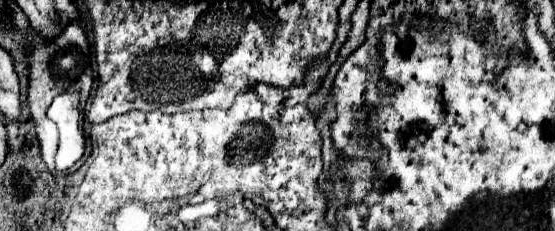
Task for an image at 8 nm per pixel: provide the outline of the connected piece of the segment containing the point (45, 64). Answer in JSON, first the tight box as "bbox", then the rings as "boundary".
{"bbox":[28,22,92,174],"boundary":[[[72,22],[68,28],[64,28],[62,36],[58,36],[52,42],[44,42],[42,38],[34,36],[34,46],[32,46],[32,56],[30,56],[30,88],[28,88],[28,106],[32,112],[32,120],[36,122],[36,132],[40,140],[40,150],[42,158],[52,174],[56,174],[56,164],[54,156],[58,150],[58,130],[52,120],[48,120],[46,110],[52,104],[54,96],[60,92],[80,92],[80,96],[88,96],[92,88],[92,68],[90,68],[90,48],[84,30],[80,28],[78,22]]]}

